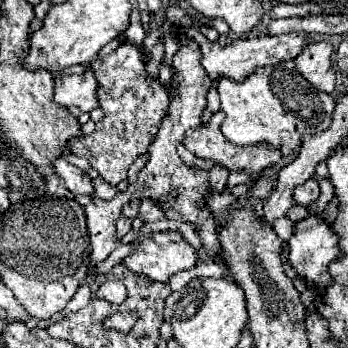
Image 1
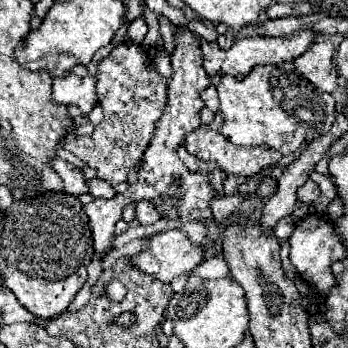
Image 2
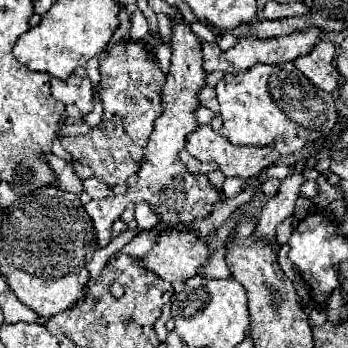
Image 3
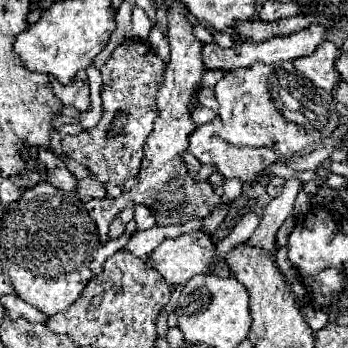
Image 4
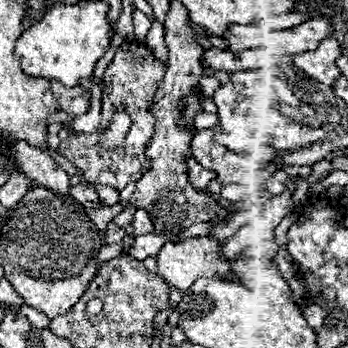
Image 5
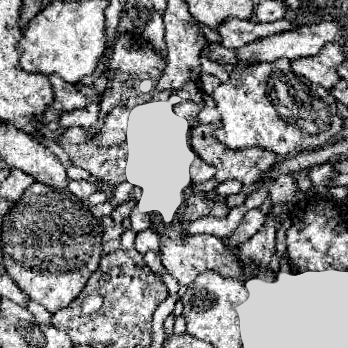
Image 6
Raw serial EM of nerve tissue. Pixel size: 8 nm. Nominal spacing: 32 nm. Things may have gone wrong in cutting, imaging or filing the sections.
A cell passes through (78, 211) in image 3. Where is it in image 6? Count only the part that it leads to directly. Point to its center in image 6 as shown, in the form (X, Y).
(51, 243)

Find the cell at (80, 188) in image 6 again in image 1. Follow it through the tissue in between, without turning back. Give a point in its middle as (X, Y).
(107, 192)

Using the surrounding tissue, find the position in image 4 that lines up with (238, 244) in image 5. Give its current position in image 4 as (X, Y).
(237, 239)

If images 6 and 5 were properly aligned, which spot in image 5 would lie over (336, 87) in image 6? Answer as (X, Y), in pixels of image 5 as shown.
(336, 82)

